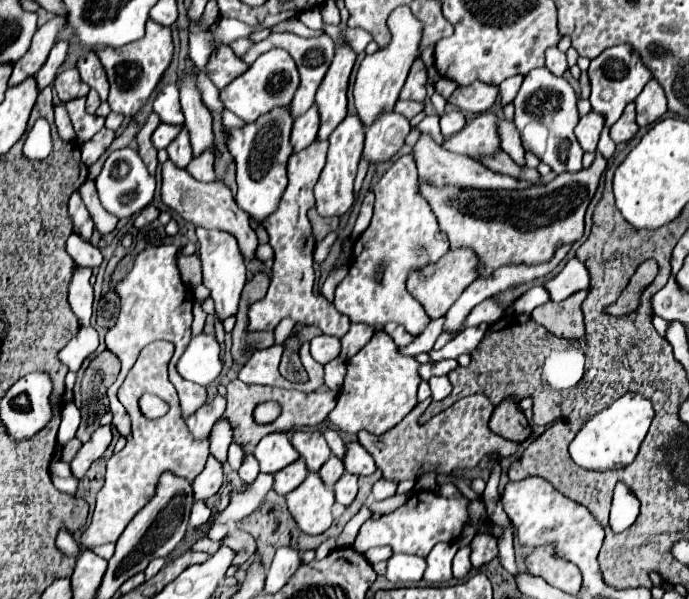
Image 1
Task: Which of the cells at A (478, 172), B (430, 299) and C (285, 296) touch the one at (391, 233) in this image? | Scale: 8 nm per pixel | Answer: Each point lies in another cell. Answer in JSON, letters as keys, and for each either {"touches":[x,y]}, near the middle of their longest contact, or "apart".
{"A":{"touches":[415,165]},"B":{"touches":[411,294]},"C":{"touches":[341,313]}}

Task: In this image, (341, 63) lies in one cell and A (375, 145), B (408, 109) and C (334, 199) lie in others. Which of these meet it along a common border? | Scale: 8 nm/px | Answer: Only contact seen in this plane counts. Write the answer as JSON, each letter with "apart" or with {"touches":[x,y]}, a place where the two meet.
{"A":"apart","B":"apart","C":{"touches":[337,126]}}

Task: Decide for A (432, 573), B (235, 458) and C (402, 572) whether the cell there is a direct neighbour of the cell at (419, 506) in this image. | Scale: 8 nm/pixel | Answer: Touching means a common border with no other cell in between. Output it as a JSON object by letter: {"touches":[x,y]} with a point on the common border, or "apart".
{"A":{"touches":[441,542]},"B":"apart","C":{"touches":[410,553]}}

